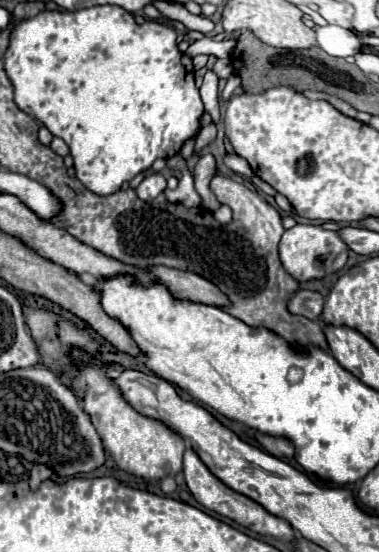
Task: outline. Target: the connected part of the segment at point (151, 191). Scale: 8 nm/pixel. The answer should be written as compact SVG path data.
M150 172L142 182L140 186L136 188L136 194L140 200L152 200L156 198L158 194L162 194L162 190L166 188L166 178L158 172Z

